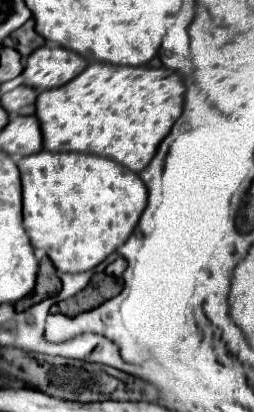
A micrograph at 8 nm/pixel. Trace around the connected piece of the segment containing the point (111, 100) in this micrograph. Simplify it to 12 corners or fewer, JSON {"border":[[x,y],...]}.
{"border":[[93,62],[39,92],[43,148],[141,172],[181,116],[173,70]]}

